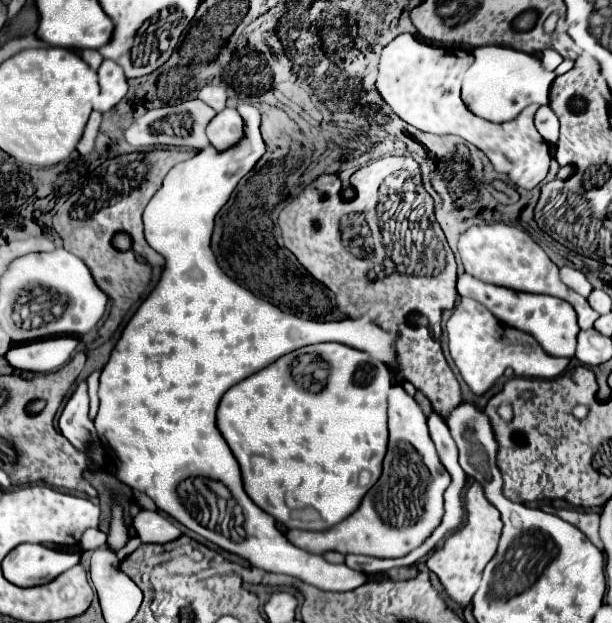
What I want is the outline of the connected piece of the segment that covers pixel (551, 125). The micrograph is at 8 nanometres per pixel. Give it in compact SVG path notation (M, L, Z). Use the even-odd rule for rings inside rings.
M540 107L536 111L536 129L542 133L542 137L548 143L558 141L558 117L550 107Z

